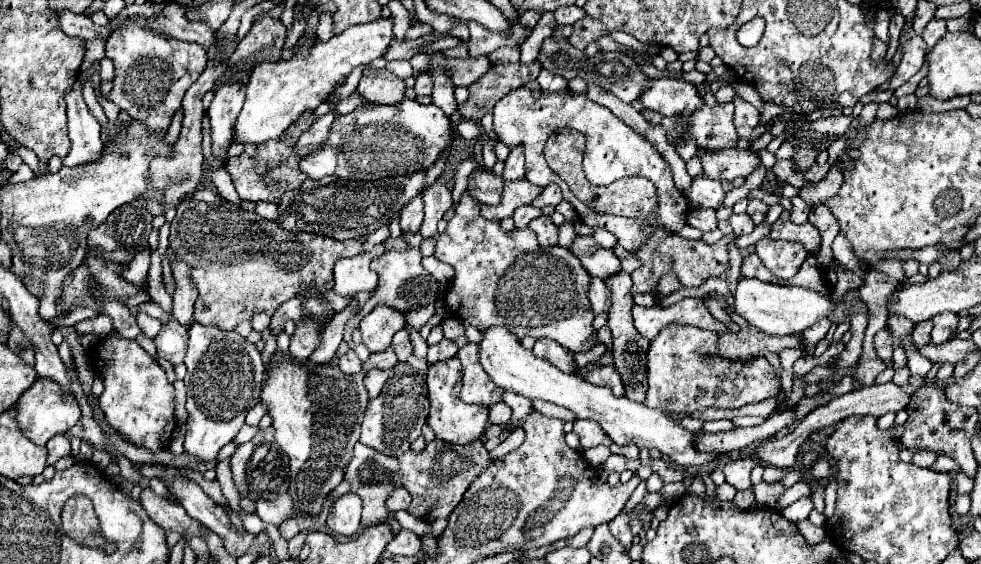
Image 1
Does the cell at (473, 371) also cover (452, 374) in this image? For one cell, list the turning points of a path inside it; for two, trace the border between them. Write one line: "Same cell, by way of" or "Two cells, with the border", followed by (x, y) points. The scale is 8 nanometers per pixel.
Two cells, with the border (457, 356), (463, 365), (463, 387), (461, 390), (460, 399), (464, 403), (485, 405), (486, 407), (489, 407)

